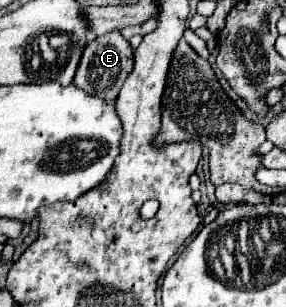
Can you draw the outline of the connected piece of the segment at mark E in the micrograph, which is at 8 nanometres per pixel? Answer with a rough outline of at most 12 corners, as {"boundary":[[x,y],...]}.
{"boundary":[[107,32],[85,48],[73,84],[115,100],[131,44]]}

